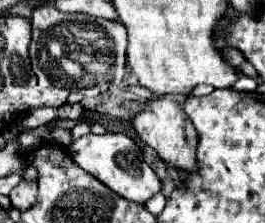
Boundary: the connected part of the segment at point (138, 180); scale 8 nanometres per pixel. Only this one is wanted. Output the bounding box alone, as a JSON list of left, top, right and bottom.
[68,133,160,203]

